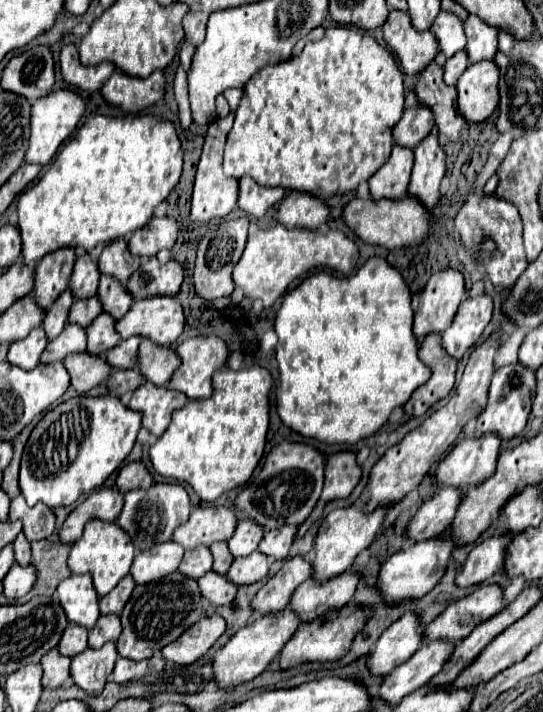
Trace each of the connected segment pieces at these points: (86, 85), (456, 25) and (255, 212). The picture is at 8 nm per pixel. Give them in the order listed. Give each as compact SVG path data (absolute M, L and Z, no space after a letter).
M74 44L62 46L58 62L60 62L60 72L62 72L64 82L68 82L70 86L76 86L80 90L86 90L86 92L98 92L100 86L114 72L110 62L96 64L96 66L82 66Z
M440 12L436 22L432 24L432 34L438 40L438 54L442 52L446 58L452 58L456 52L464 50L464 46L466 46L464 24L454 14Z
M240 178L238 208L248 216L262 218L282 198L284 198L282 188L266 188L252 182L252 178Z

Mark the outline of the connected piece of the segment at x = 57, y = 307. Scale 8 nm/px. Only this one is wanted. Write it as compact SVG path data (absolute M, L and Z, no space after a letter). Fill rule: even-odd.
M64 290L60 294L60 298L46 310L42 328L46 332L48 342L54 340L64 330L64 326L68 324L68 310L70 310L70 306L72 306L72 294L68 294L68 290Z

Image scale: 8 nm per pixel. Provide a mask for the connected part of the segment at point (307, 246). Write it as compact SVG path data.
M272 226L258 230L248 238L246 250L234 268L232 280L252 300L262 300L264 308L270 308L288 288L290 282L314 268L330 268L344 276L352 274L358 264L358 248L340 230L318 234L316 230L284 230L284 226Z

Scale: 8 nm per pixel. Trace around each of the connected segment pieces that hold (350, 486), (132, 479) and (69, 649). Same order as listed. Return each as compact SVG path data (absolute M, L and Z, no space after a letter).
M338 452L326 460L326 472L324 474L326 474L326 480L324 480L324 490L322 490L320 502L316 504L316 510L312 510L312 514L308 516L308 522L298 526L298 536L304 536L306 530L320 520L322 510L328 502L350 496L350 492L354 490L354 486L360 480L362 470L356 464L354 452Z
M130 462L126 464L116 478L116 488L120 492L130 492L136 488L148 490L152 486L152 476L148 474L148 470L144 468L142 462Z
M68 626L60 638L58 644L58 652L64 656L76 656L80 652L84 652L88 648L88 630L84 630L82 626Z

